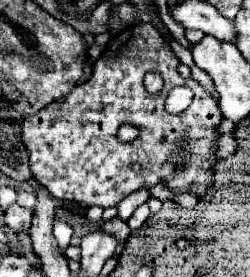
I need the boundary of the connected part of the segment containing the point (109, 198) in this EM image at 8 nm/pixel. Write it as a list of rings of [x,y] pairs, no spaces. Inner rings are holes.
[[[134,22],[126,26],[122,32],[114,34],[106,50],[94,62],[92,76],[82,86],[74,86],[74,92],[70,92],[66,100],[58,100],[58,104],[48,104],[46,108],[42,108],[42,112],[24,118],[22,140],[28,148],[30,170],[36,176],[36,180],[44,188],[48,188],[52,196],[76,202],[84,208],[94,204],[102,208],[114,206],[140,186],[154,186],[158,182],[166,182],[174,192],[192,190],[198,196],[202,196],[206,188],[212,184],[212,146],[218,140],[214,128],[220,124],[222,112],[218,108],[218,102],[198,82],[184,80],[178,74],[178,66],[180,60],[176,58],[174,50],[168,46],[166,38],[156,26]],[[148,72],[156,72],[164,80],[164,88],[158,94],[150,94],[144,86],[144,76]],[[174,86],[188,86],[194,92],[192,104],[180,114],[168,114],[164,110],[166,94]],[[126,122],[140,130],[140,136],[134,142],[118,140],[118,128]]]

